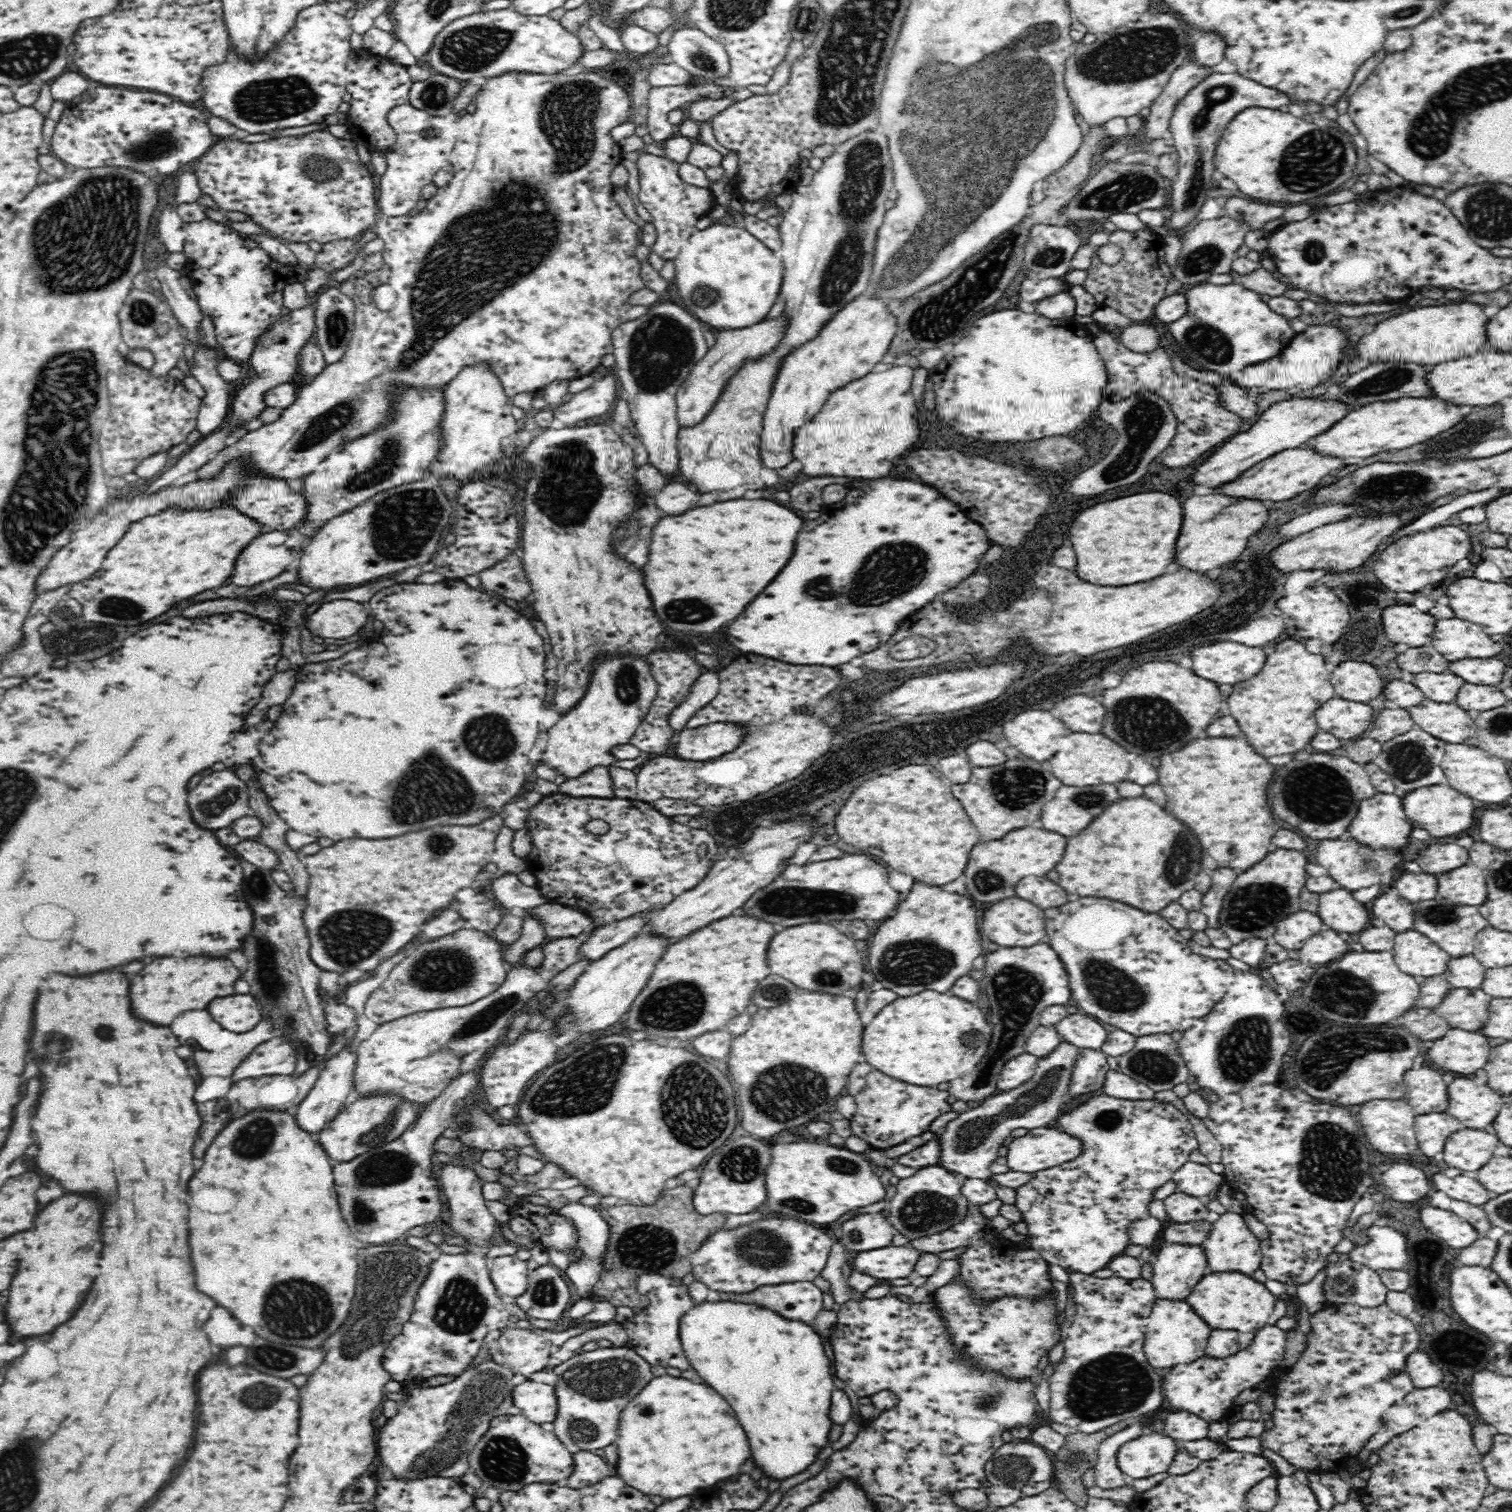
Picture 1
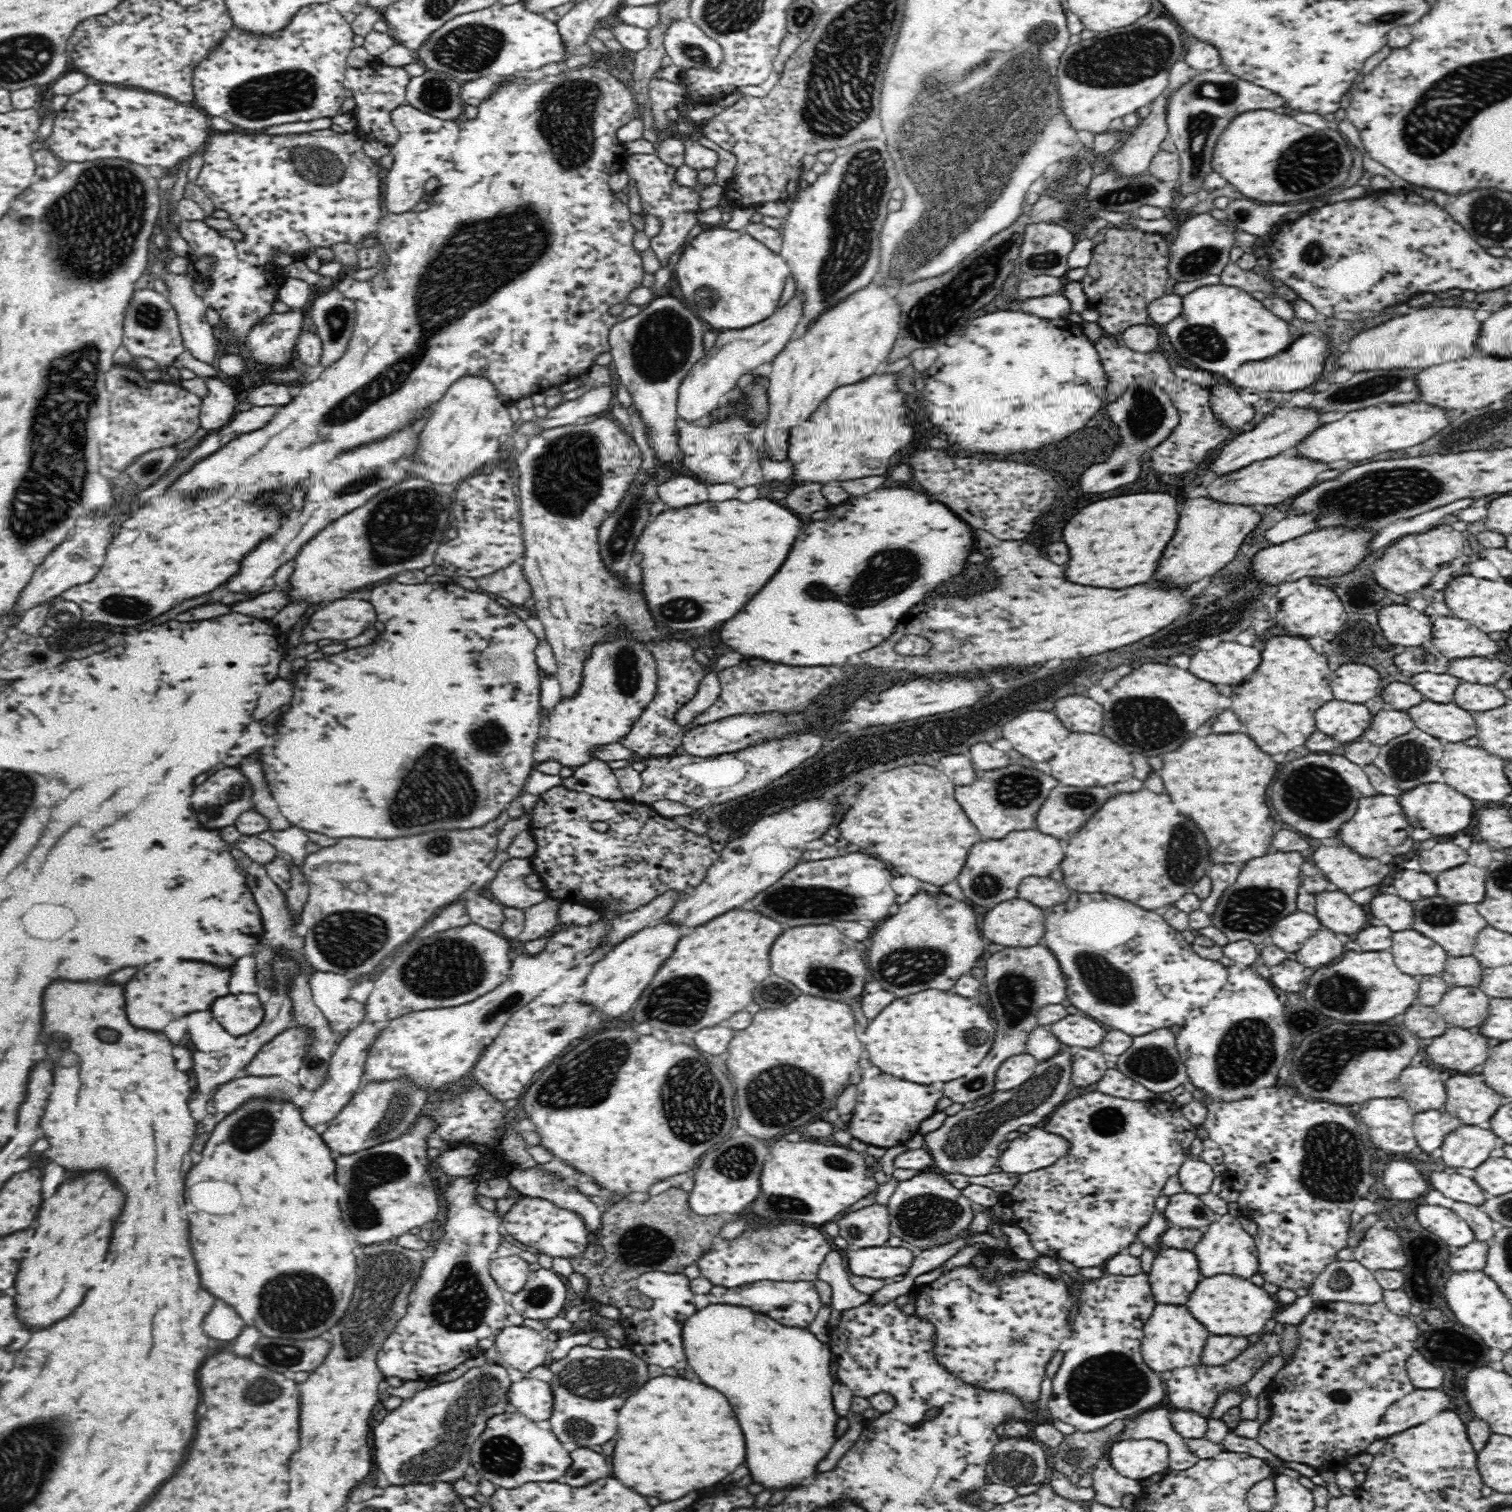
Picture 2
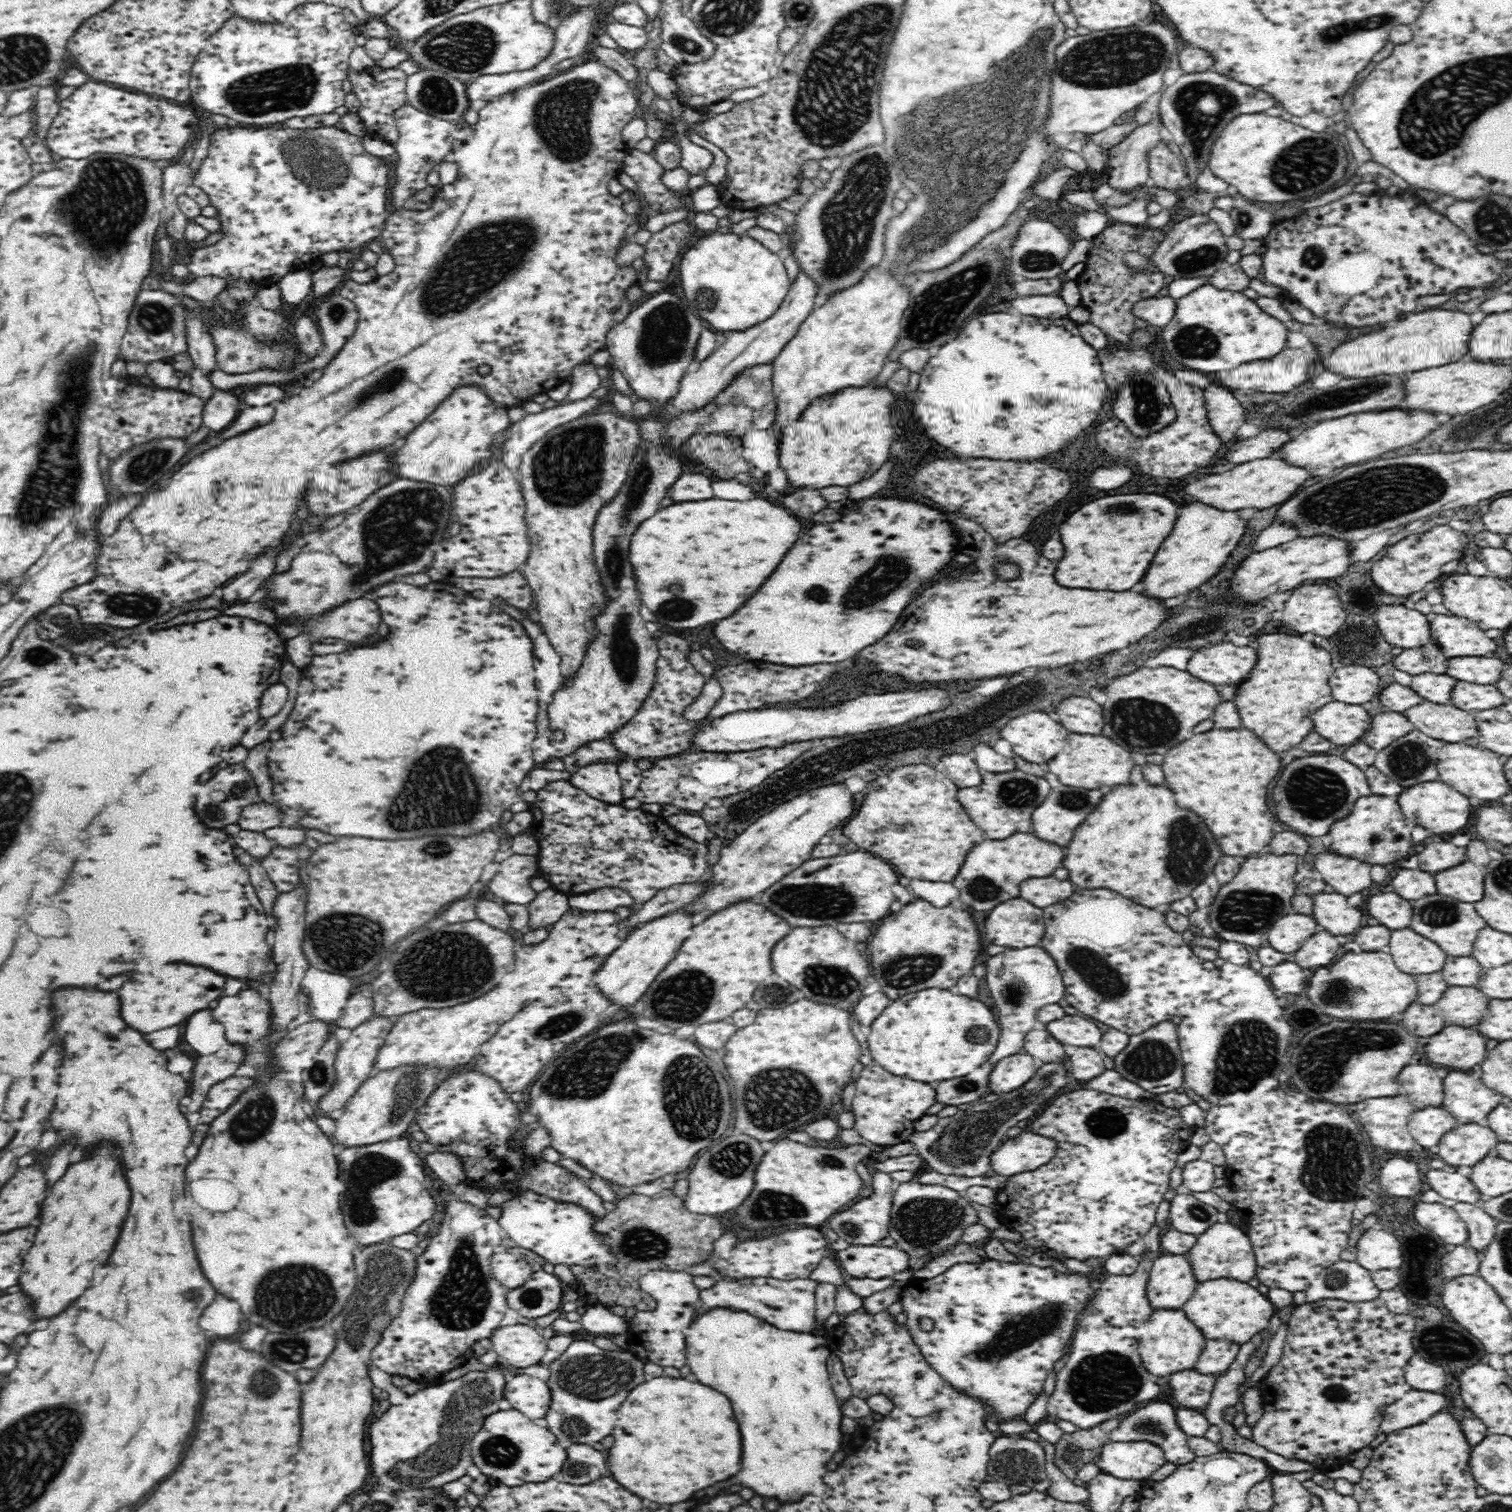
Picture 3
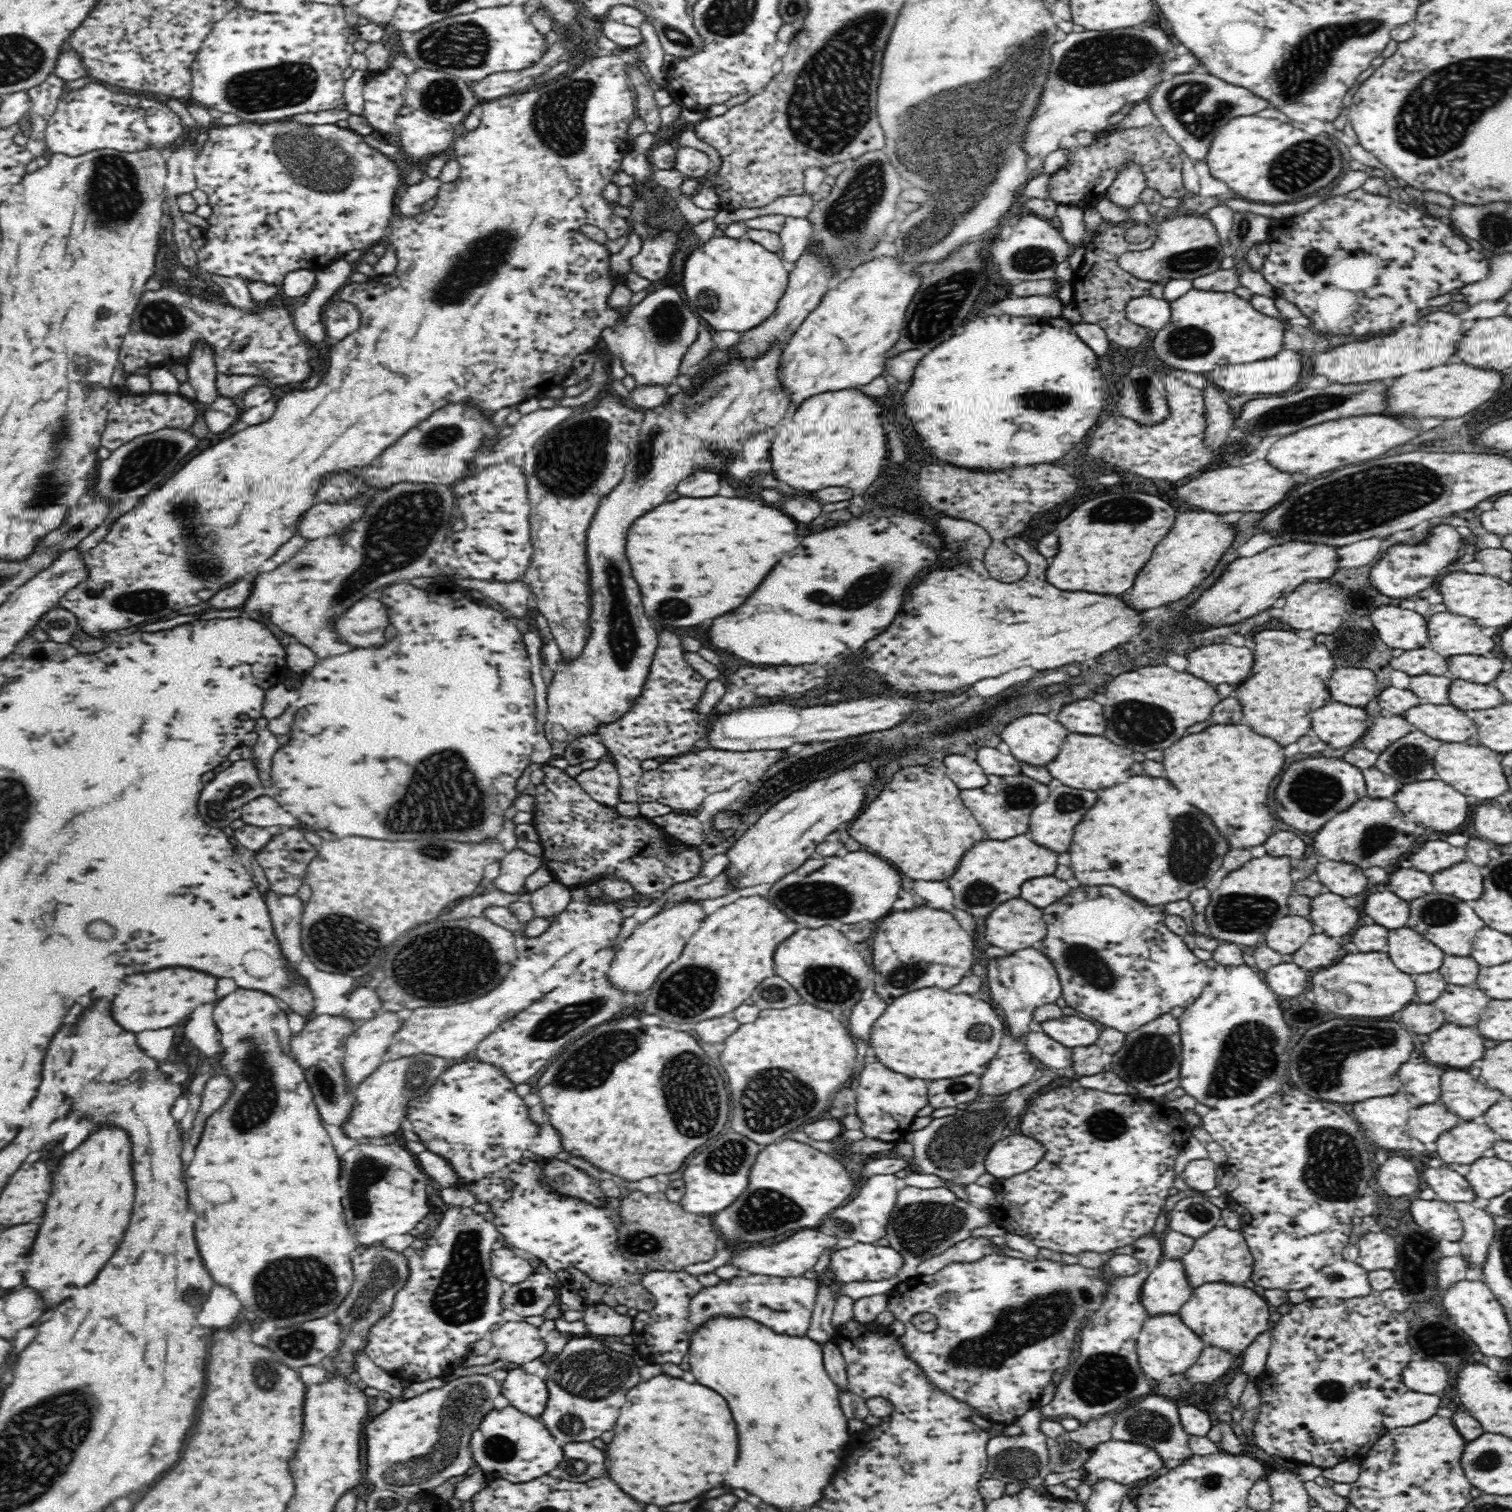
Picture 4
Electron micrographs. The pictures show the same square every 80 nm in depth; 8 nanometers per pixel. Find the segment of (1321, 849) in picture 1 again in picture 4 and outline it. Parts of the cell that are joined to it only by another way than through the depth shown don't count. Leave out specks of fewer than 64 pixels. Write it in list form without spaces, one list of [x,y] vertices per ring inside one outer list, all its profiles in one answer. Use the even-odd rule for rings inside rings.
[[[1320,860],[1316,866],[1320,883],[1332,894],[1350,898],[1366,888],[1366,876],[1358,865],[1334,860]]]

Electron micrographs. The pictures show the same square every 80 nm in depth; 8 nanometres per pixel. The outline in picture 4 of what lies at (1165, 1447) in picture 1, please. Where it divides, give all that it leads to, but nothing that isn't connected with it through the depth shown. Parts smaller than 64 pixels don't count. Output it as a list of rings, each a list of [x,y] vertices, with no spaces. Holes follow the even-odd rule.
[[[1112,1440],[1098,1442],[1094,1446],[1094,1451],[1086,1462],[1080,1466],[1084,1470],[1083,1475],[1078,1478],[1081,1483],[1087,1484],[1091,1488],[1100,1481],[1114,1481],[1122,1485],[1132,1485],[1139,1480],[1152,1476],[1162,1468],[1163,1458],[1146,1445],[1136,1444],[1134,1441]]]

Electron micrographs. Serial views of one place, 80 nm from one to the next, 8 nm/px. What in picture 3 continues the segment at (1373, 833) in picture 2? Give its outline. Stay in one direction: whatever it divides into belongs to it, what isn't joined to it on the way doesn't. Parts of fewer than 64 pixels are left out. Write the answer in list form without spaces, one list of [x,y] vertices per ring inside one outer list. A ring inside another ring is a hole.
[[[1374,794],[1359,799],[1355,804],[1350,816],[1330,824],[1330,830],[1326,832],[1330,838],[1330,844],[1323,846],[1326,853],[1340,855],[1361,860],[1364,863],[1390,864],[1394,860],[1400,860],[1412,850],[1412,838],[1410,828],[1412,824],[1400,809],[1396,798],[1389,796],[1376,796]]]

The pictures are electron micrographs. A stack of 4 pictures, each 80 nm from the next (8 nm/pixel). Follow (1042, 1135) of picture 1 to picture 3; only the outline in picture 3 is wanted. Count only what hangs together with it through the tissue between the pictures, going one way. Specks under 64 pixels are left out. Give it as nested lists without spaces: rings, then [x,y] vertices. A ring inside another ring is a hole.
[[[1023,1130],[1018,1136],[1003,1141],[990,1154],[990,1168],[1008,1178],[1041,1167],[1054,1156],[1054,1152],[1054,1140]]]

